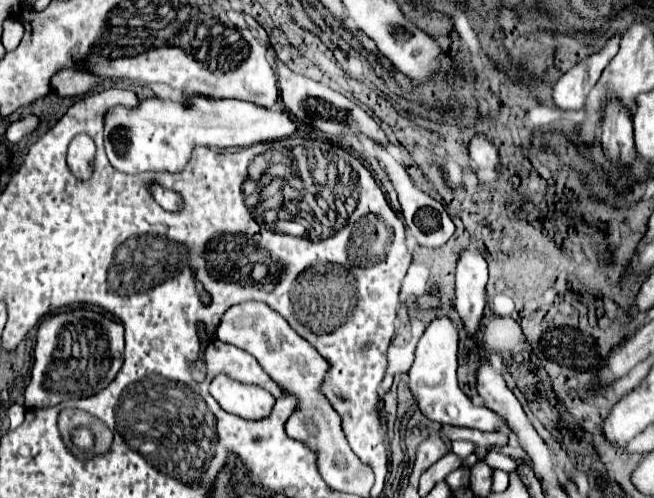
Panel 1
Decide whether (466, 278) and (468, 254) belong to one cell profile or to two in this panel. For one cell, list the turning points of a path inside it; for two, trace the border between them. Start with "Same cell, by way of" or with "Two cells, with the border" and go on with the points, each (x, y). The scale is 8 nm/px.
Same cell, by way of (470, 266)

